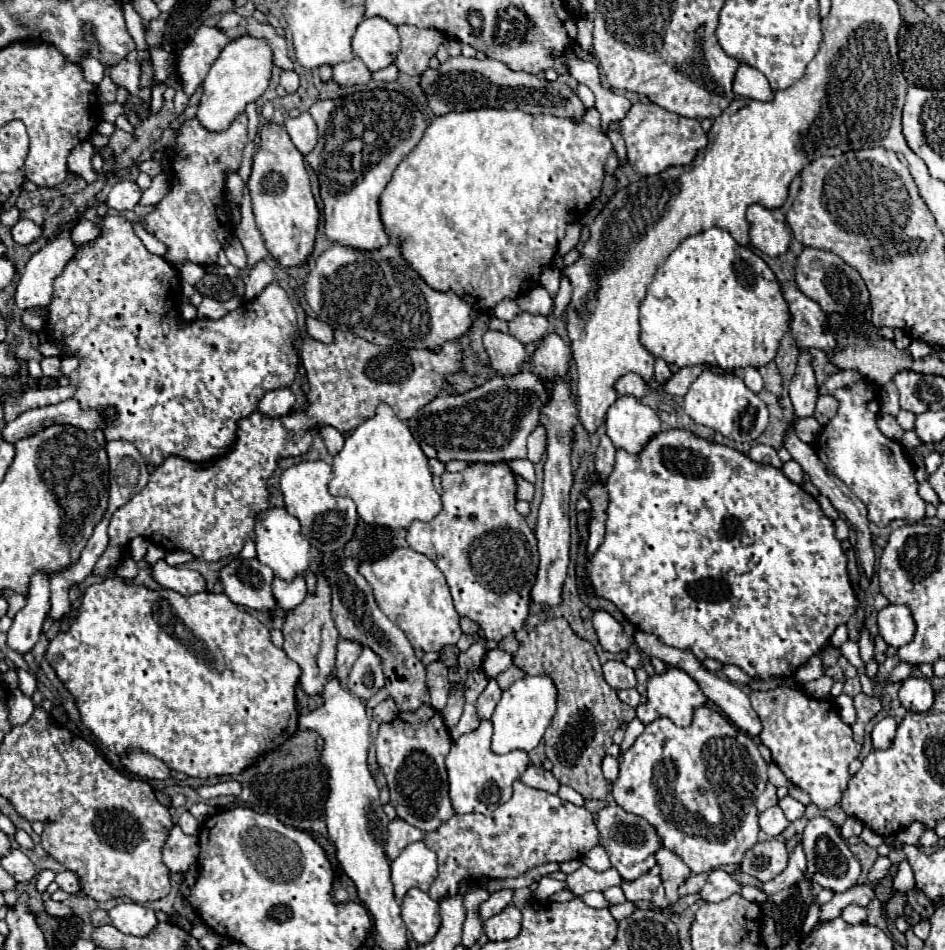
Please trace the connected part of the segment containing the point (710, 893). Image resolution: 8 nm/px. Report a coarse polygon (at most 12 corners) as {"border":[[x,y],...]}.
{"border":[[716,869],[698,895],[708,903],[720,903],[740,893],[726,871]]}

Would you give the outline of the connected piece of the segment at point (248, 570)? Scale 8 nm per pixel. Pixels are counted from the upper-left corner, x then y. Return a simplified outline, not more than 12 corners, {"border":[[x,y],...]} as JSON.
{"border":[[234,557],[220,569],[224,593],[242,607],[278,611],[274,573]]}

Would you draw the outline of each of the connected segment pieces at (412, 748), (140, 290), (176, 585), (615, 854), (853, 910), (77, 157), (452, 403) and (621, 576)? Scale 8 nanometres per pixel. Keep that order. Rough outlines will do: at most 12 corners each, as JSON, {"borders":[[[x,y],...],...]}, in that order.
{"borders":[[[428,703],[380,723],[390,805],[422,831],[454,815],[450,733]],[[106,215],[44,323],[104,411],[110,501],[166,455],[210,463],[298,373],[280,285],[180,323],[178,269]],[[152,565],[152,577],[164,589],[192,595],[206,589],[198,571]],[[598,813],[600,845],[622,881],[656,865],[662,847],[646,819]],[[848,905],[842,919],[848,923],[864,923],[866,909]],[[78,143],[68,159],[68,169],[88,183],[102,179],[90,169],[86,149]],[[530,371],[406,421],[426,457],[510,461],[550,391]],[[616,451],[594,595],[790,677],[858,599],[776,467]]]}

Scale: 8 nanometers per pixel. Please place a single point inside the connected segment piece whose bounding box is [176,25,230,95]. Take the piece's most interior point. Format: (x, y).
(196, 58)

